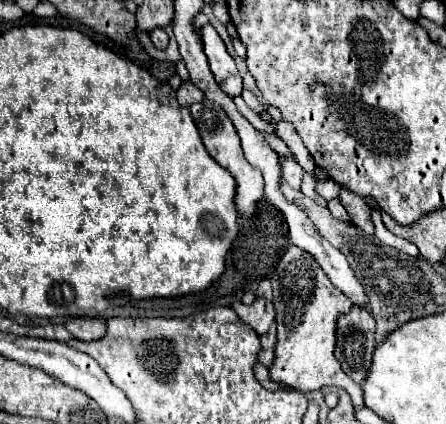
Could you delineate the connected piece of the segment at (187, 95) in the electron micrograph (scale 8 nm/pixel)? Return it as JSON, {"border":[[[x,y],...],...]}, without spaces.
{"border":[[[185,82],[181,84],[181,88],[177,90],[177,100],[181,106],[191,106],[195,102],[201,102],[205,96],[203,92],[193,84],[193,82]]]}

